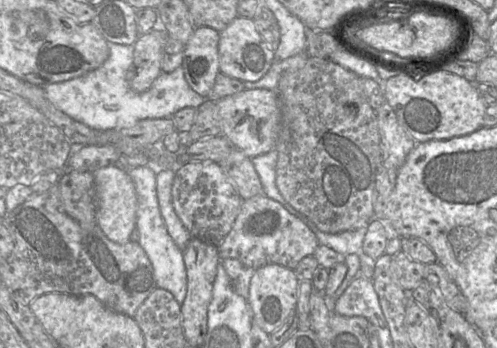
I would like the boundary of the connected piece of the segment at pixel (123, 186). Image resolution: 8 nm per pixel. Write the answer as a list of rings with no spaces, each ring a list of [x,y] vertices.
[[[114,165],[96,170],[94,173],[96,186],[96,221],[103,233],[111,241],[125,244],[136,228],[137,196],[134,182],[129,174]]]

